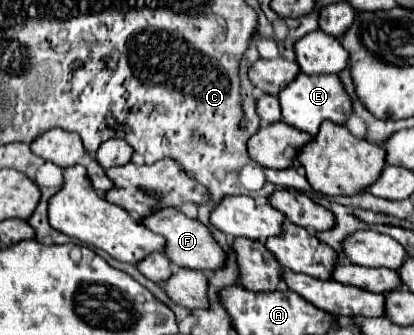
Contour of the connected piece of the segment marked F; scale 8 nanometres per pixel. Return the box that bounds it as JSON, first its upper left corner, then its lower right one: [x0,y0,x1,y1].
[142,208,226,272]

